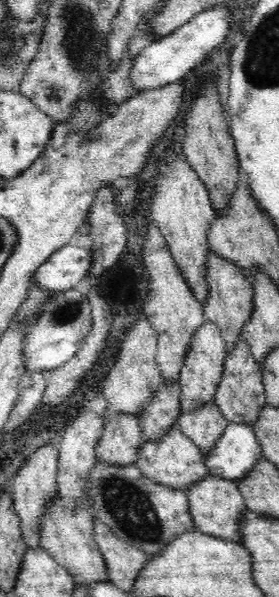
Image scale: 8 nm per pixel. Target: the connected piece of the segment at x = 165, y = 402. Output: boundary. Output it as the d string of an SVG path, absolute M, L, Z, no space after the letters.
M166 382L151 397L151 400L137 413L139 426L148 440L160 440L181 414L181 389L178 382Z

